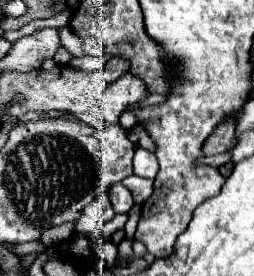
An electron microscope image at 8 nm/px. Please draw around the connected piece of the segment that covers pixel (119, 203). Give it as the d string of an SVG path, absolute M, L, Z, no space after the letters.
M123 184L111 186L109 198L111 198L111 206L113 206L115 214L127 214L131 210L131 206L133 206L133 196Z

